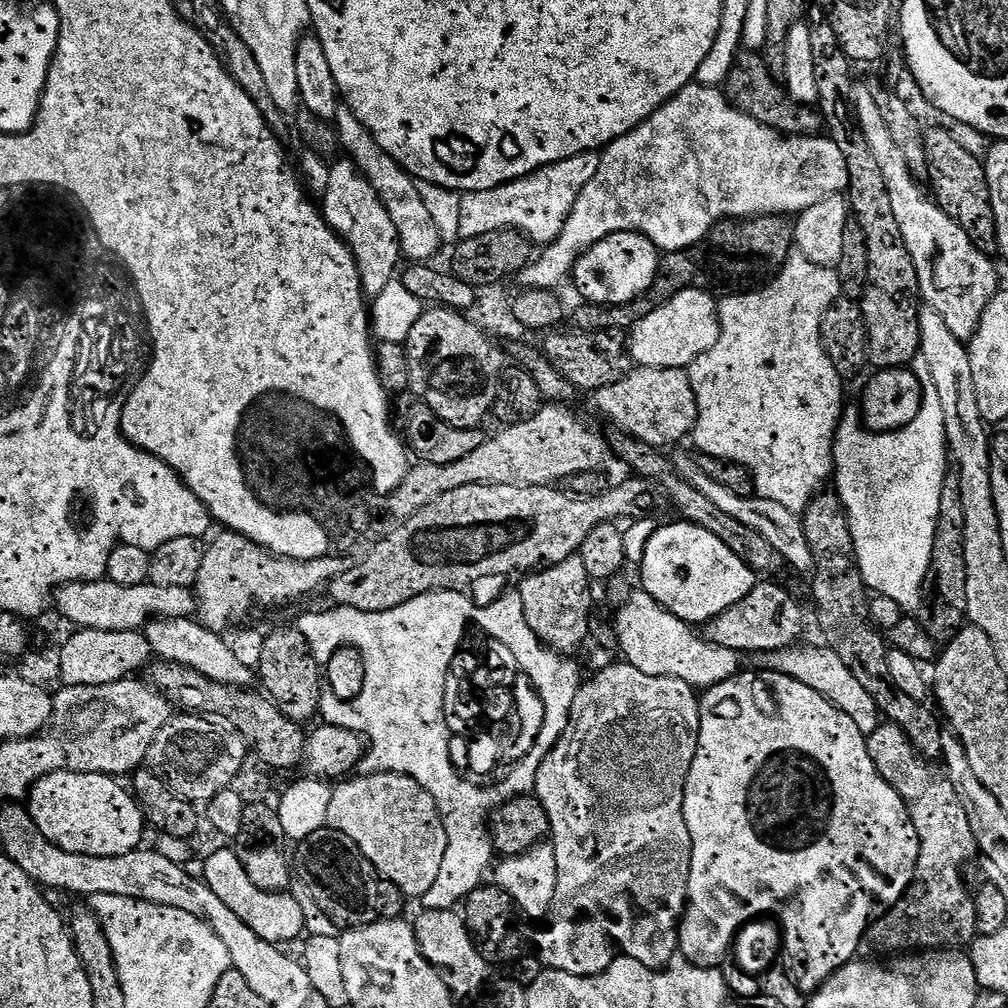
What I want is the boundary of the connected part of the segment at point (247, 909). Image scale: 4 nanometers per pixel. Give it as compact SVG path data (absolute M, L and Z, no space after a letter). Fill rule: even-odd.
M229 848L213 854L205 859L203 866L202 878L204 882L263 941L277 946L286 946L288 942L301 936L306 926L306 914L303 906L290 895L290 892L260 890L258 886L254 885L254 882L250 881L250 876L246 874L245 867L242 866L241 860L237 858L233 849Z

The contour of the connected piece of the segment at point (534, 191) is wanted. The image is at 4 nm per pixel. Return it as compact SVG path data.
M583 152L574 158L539 168L521 180L511 180L494 190L463 193L460 197L462 219L458 225L460 240L478 238L478 234L490 234L494 230L514 228L537 245L551 244L564 229L564 223L574 210L574 202L578 202L578 194L582 194L586 182L598 174L599 161L597 153Z

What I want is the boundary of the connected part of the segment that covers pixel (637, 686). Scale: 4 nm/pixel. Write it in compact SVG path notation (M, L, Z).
M613 662L606 670L595 673L593 680L581 683L568 715L568 725L560 733L560 741L545 755L536 775L534 795L542 802L552 823L551 839L558 858L558 886L544 929L536 936L535 951L545 969L575 976L596 976L604 972L620 956L629 956L647 968L663 969L680 946L680 921L688 907L688 883L692 869L692 839L684 817L684 791L694 762L700 737L700 700L686 682L669 676L642 674L633 664Z

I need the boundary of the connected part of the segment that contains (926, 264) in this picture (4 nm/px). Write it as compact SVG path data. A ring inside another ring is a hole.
M857 83L853 87L855 98L856 121L859 128L874 153L878 167L882 170L882 178L886 178L886 190L890 190L890 202L894 209L894 218L898 218L898 230L902 230L902 238L906 242L906 250L910 250L910 258L914 262L914 270L918 270L918 282L920 283L920 298L927 307L932 308L946 322L950 334L954 338L967 342L978 330L978 322L986 310L986 306L996 297L998 285L996 285L996 268L992 265L993 257L978 250L966 234L966 230L959 225L959 222L950 215L943 212L935 199L926 191L925 185L916 179L910 170L910 166L903 157L901 147L894 142L890 130L879 113L876 95L873 89Z

